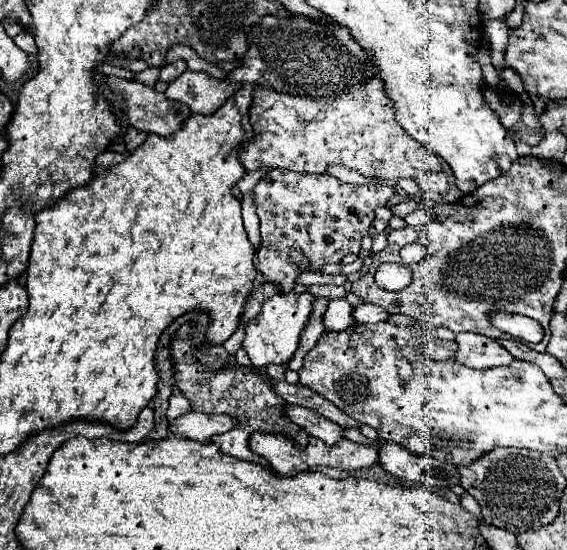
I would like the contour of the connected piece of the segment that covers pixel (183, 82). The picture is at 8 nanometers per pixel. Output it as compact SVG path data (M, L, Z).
M184 71L178 79L168 83L166 97L188 105L192 113L210 115L218 107L222 107L226 99L234 95L238 89L240 89L240 83L220 81L202 71L200 73Z

